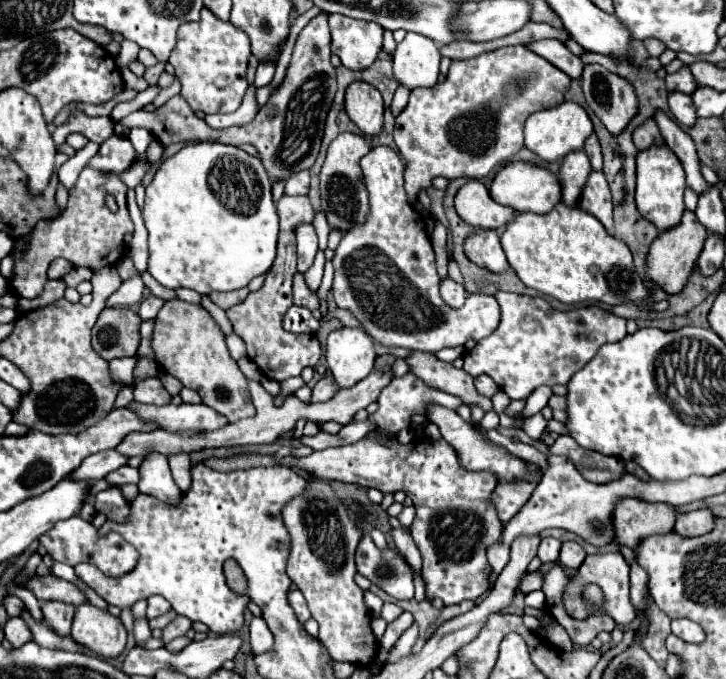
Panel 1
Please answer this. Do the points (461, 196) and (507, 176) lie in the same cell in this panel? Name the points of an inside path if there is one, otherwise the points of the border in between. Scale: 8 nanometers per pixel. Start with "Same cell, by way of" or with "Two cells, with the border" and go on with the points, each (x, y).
Two cells, with the border (489, 189), (490, 197), (492, 197), (492, 199), (494, 199), (496, 203), (512, 207), (512, 209), (514, 209), (515, 212)

